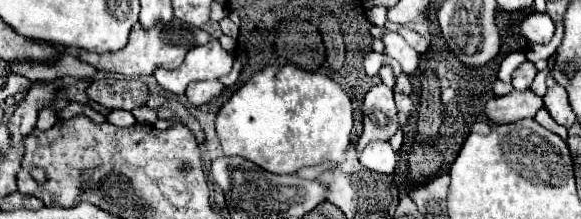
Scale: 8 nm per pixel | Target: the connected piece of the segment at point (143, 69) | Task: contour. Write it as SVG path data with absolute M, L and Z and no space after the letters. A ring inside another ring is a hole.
M171 19L169 23L157 23L151 29L143 29L141 23L133 25L133 31L129 33L129 43L115 53L89 53L89 51L79 51L79 59L87 65L93 65L97 71L107 71L107 73L119 73L125 77L139 77L139 75L151 75L155 69L165 67L165 69L175 69L183 63L185 53L193 45L203 45L211 39L207 31L201 31L199 27L193 27L189 23L181 23L179 19Z

